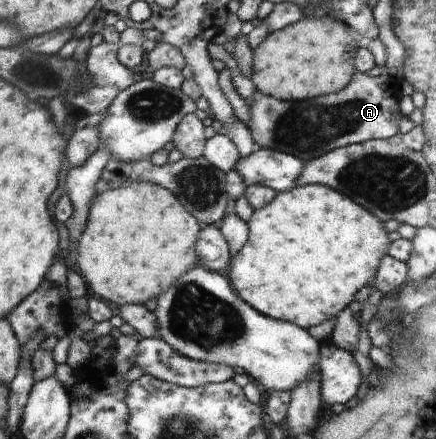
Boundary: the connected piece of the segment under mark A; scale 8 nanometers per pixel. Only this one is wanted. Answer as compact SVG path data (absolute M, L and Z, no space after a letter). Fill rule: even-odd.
M385 67L382 74L370 77L365 73L356 71L347 87L341 91L317 96L311 100L278 100L274 97L264 96L255 91L255 103L250 106L251 122L247 125L254 139L255 148L271 148L283 153L297 156L300 160L309 160L325 155L335 148L346 145L360 144L370 139L389 139L399 134L399 122L403 117L399 110L402 79L389 74Z

